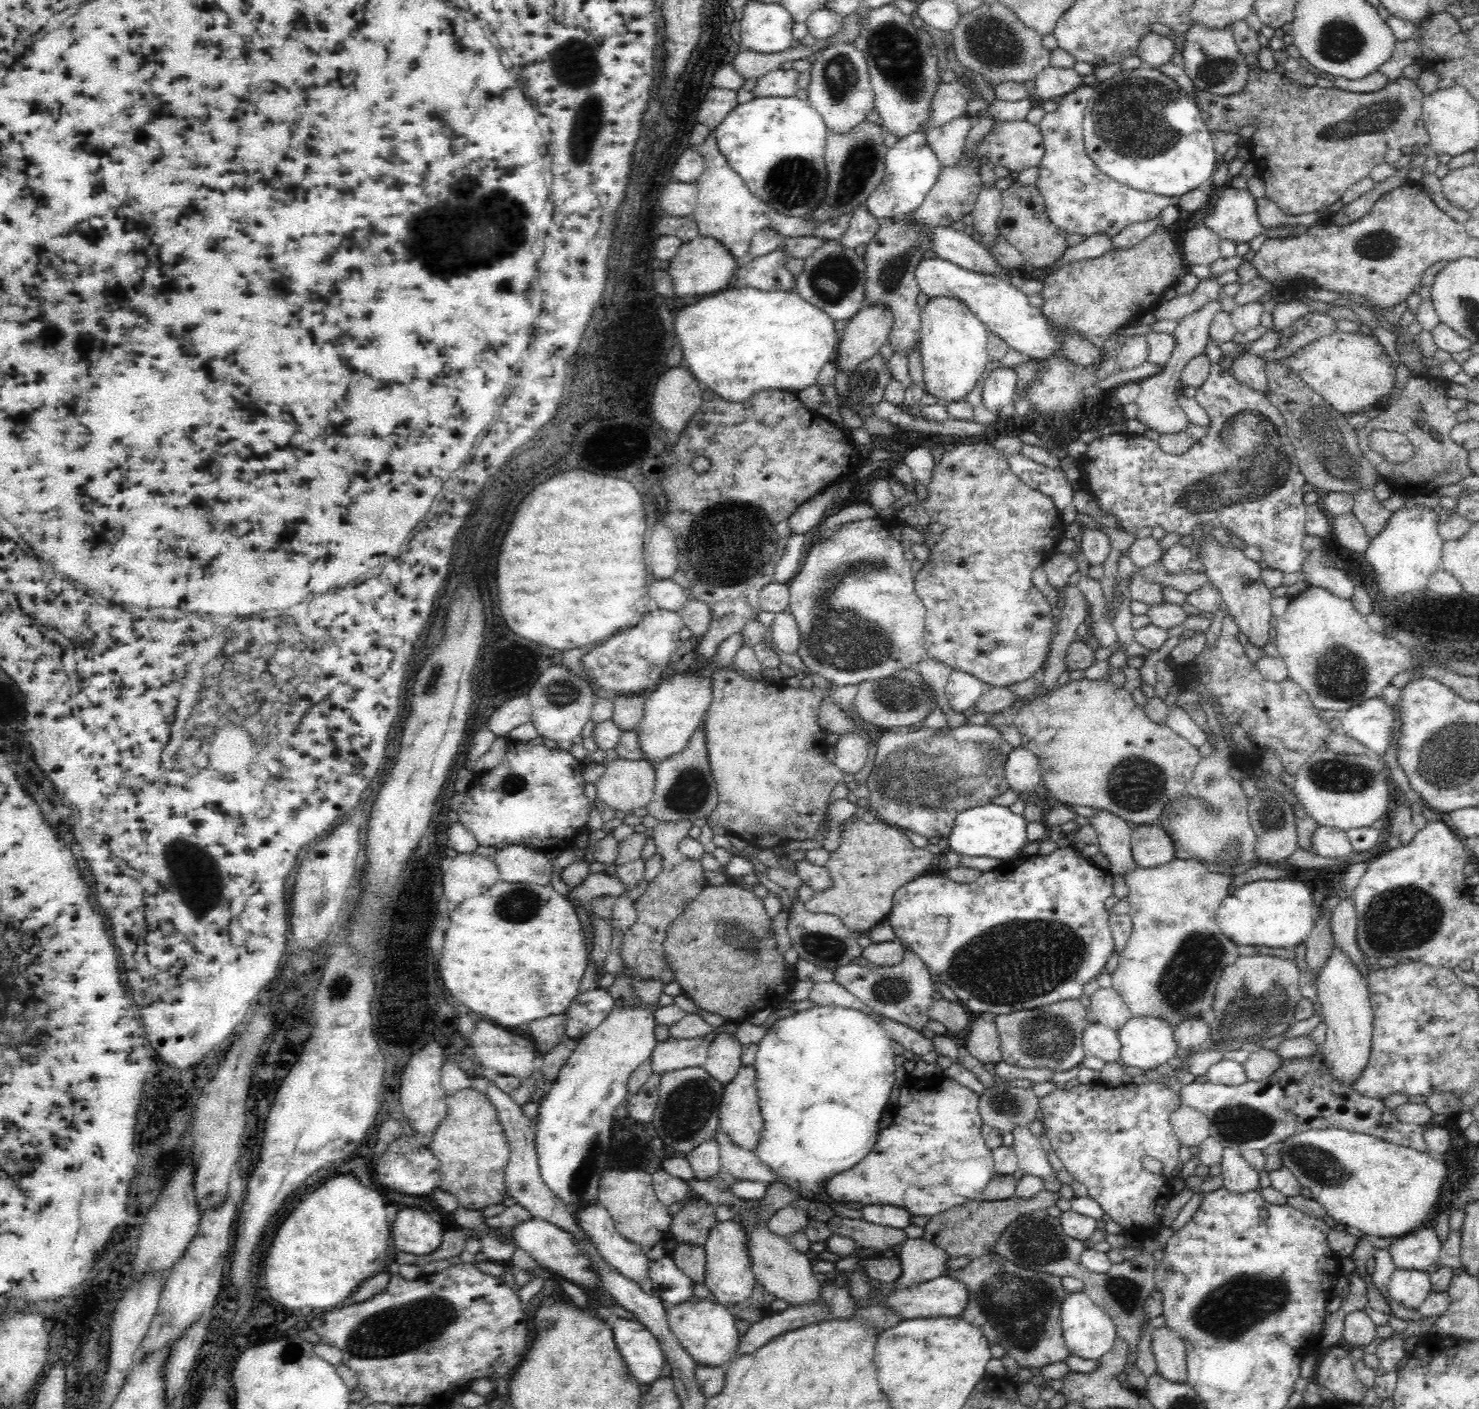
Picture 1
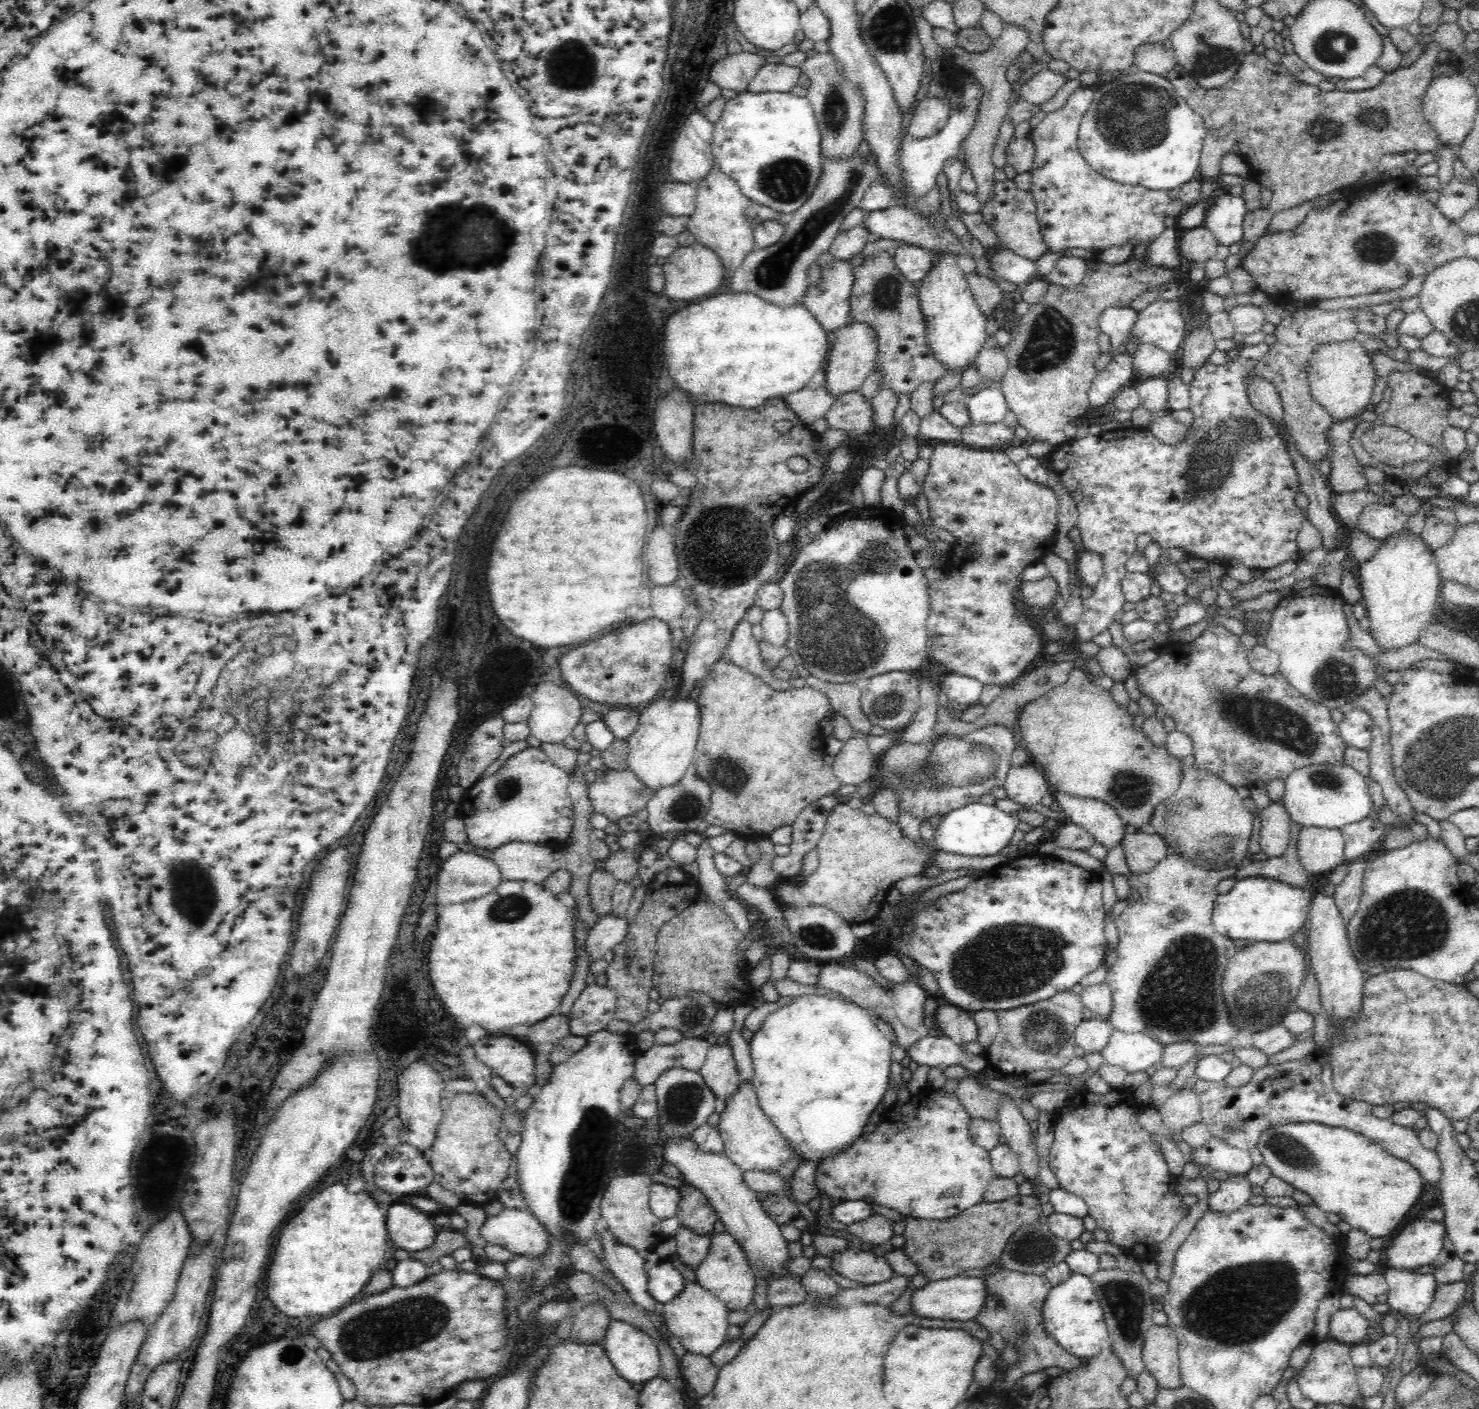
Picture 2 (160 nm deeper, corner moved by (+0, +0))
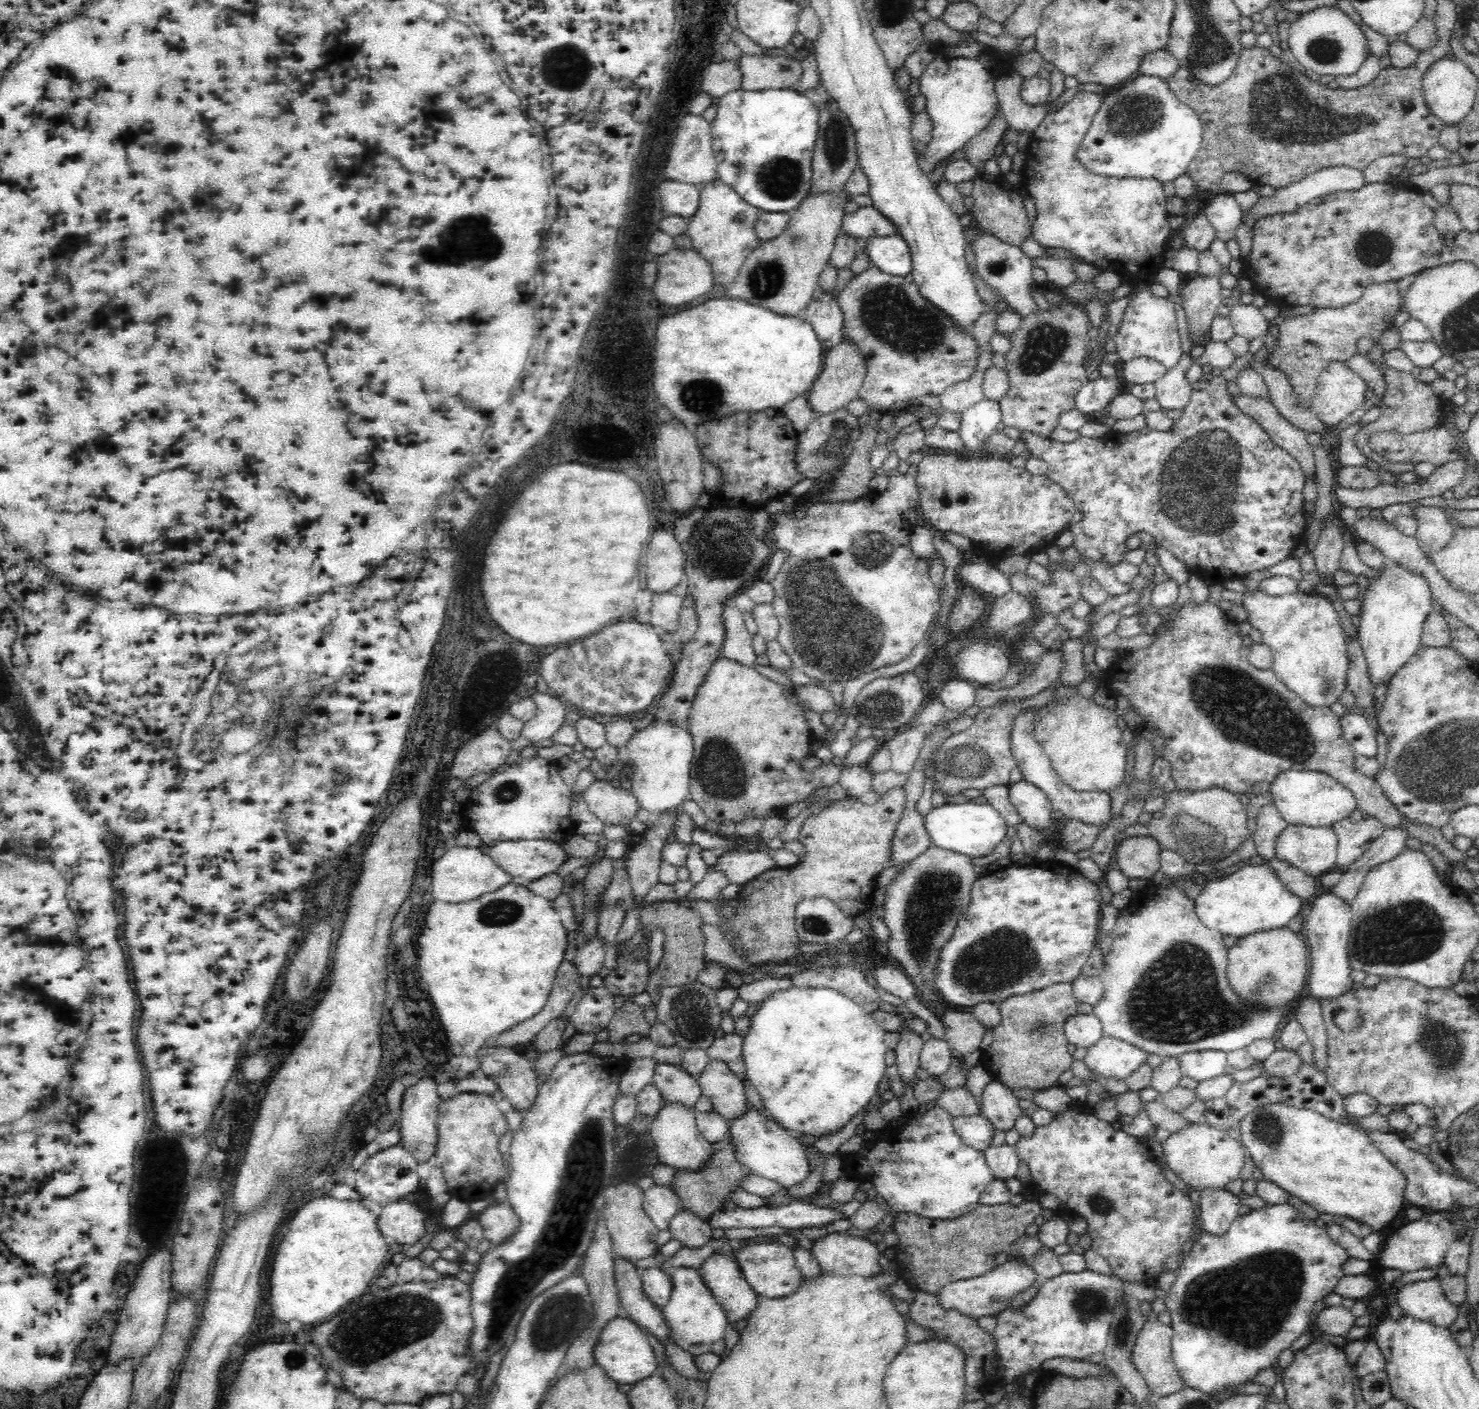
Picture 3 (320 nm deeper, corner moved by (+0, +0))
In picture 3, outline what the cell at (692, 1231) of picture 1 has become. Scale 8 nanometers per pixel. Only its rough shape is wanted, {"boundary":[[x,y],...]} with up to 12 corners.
{"boundary":[[730,1137],[698,1172],[674,1168],[682,1208],[706,1220],[752,1175]]}

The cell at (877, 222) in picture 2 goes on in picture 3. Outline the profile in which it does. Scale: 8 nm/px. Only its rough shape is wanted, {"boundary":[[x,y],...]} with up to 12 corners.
{"boundary":[[872,205],[844,214],[838,232],[856,238],[897,234]]}

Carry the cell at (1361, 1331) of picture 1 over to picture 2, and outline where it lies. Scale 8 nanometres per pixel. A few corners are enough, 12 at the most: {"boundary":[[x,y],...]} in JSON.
{"boundary":[[1354,1307],[1330,1316],[1329,1332],[1338,1342],[1367,1341],[1368,1319]]}

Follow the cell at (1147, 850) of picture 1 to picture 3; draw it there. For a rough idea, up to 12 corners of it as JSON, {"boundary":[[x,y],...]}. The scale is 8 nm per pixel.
{"boundary":[[1125,837],[1113,865],[1130,880],[1148,884],[1160,870],[1158,841]]}

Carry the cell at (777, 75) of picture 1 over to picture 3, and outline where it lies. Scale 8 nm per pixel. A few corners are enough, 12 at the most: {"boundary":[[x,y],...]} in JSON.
{"boundary":[[742,52],[740,88],[791,88],[802,76],[797,56]]}

